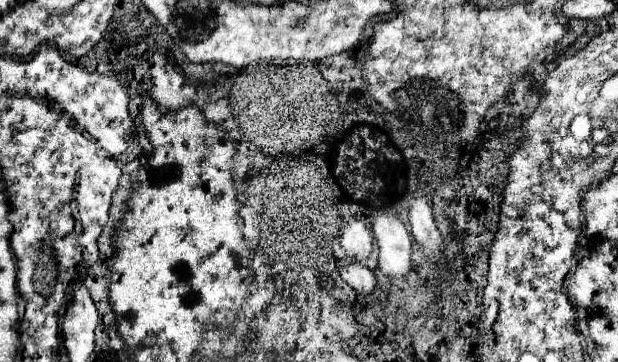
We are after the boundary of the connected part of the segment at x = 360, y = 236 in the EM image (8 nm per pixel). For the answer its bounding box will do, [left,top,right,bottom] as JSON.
[341,219,373,261]

